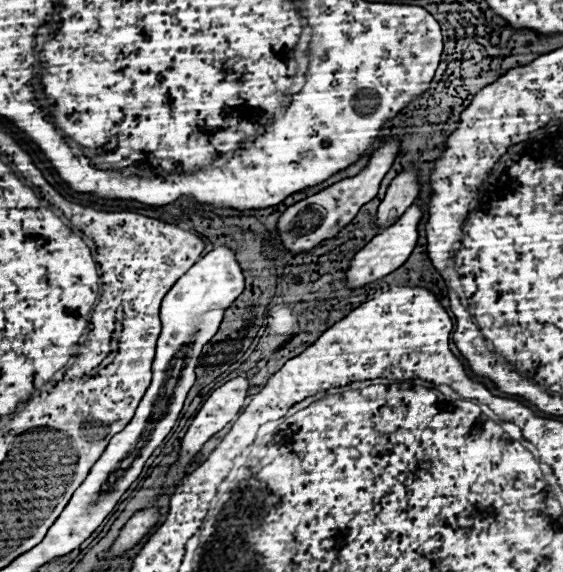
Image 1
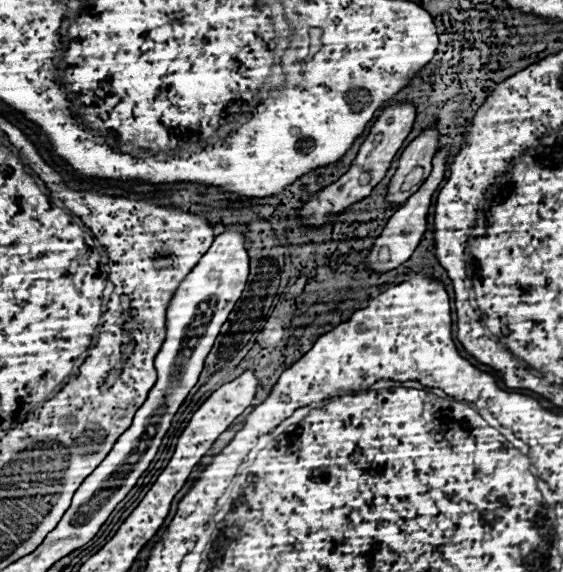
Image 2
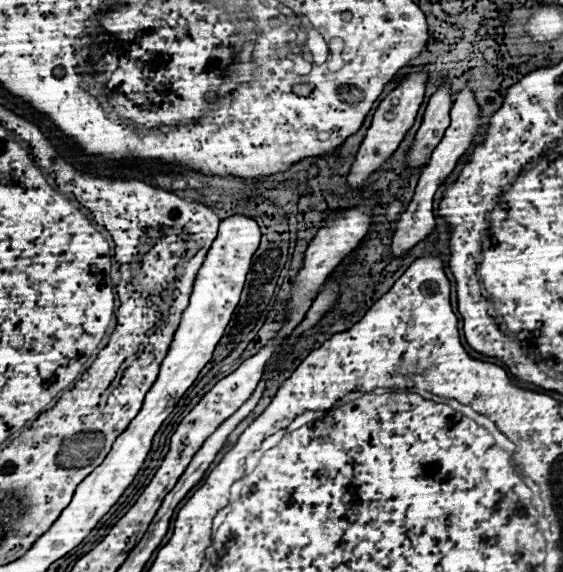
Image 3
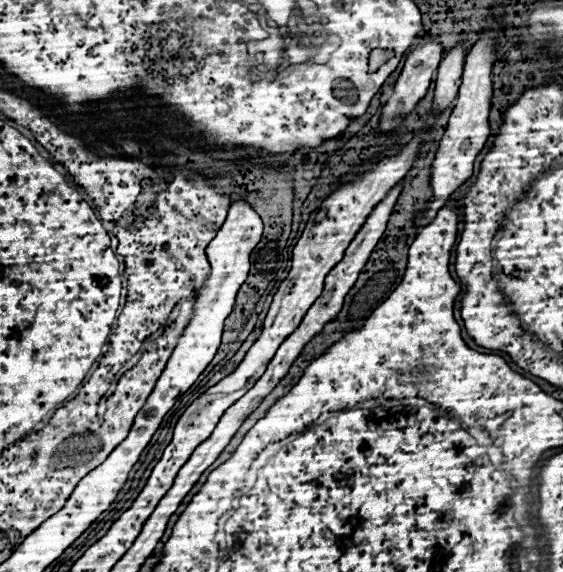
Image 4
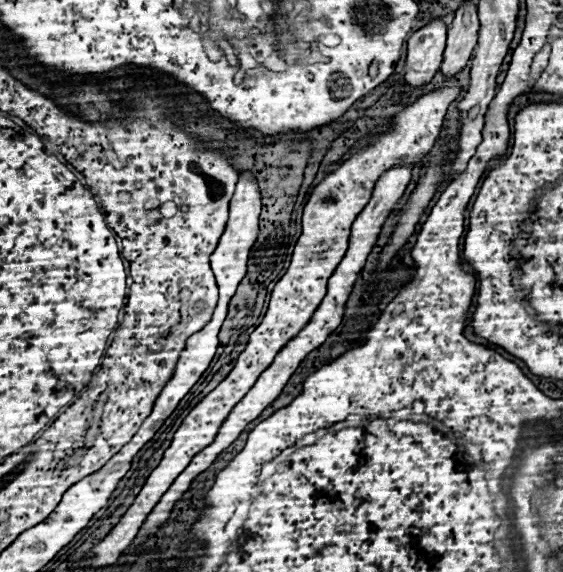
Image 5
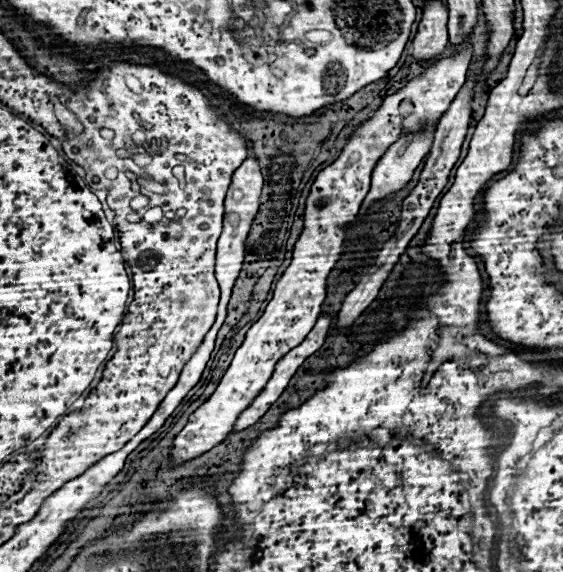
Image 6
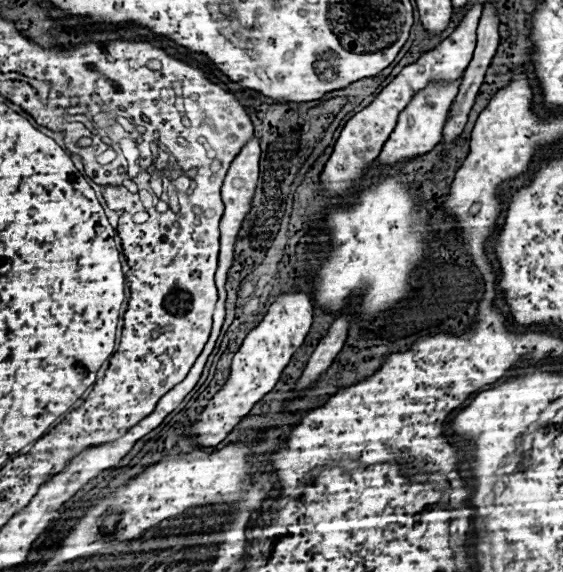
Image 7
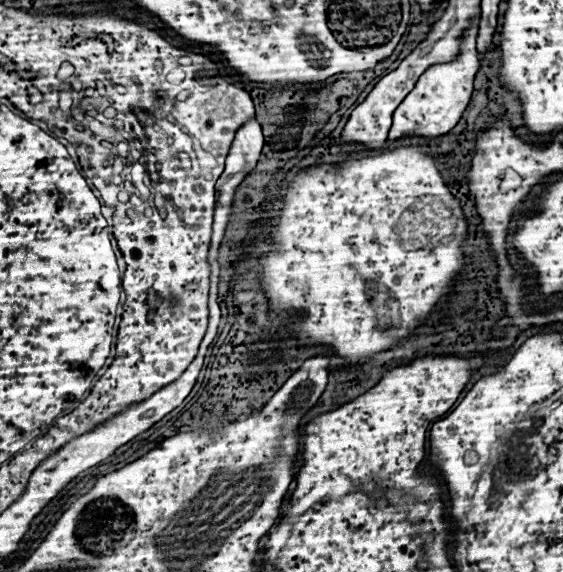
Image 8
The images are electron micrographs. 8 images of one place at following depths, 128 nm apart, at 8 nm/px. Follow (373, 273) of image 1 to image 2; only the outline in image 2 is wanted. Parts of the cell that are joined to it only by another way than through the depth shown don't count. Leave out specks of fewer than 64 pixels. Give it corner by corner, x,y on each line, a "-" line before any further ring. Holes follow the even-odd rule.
446,146
446,148
440,148
440,150
436,152
434,162
432,162
434,168
432,168
430,176
424,180
424,184
420,186
420,190
416,190
416,194
412,194
412,196
406,200
406,204
388,220
384,232
378,236
378,240
376,240
370,256
368,256
368,260
366,260
368,266
370,266
374,272
388,272
388,270
400,266
402,262
406,262
406,260
412,256
412,252
414,252
416,246
420,244
420,240
422,240
422,236
424,236
424,232
426,232
426,214
428,214
428,208
430,208
430,198
432,198
432,194
438,190
438,184
444,180
444,168
446,168
446,158
448,158
448,154
450,154
450,148
448,148
448,146

